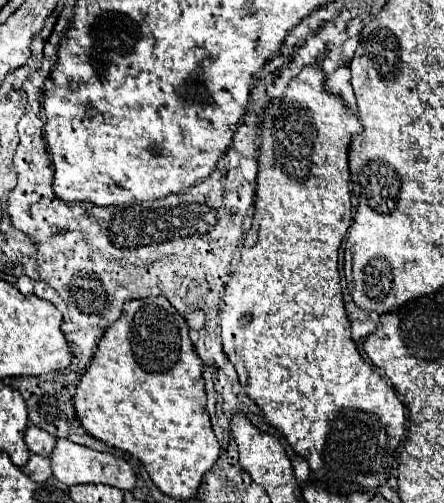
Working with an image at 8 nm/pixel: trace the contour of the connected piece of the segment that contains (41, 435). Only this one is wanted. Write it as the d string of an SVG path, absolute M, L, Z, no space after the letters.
M31 426L25 432L25 444L27 444L27 448L33 454L49 456L51 450L53 450L53 446L55 446L55 438L49 432L45 432L45 430L37 428L37 426Z

